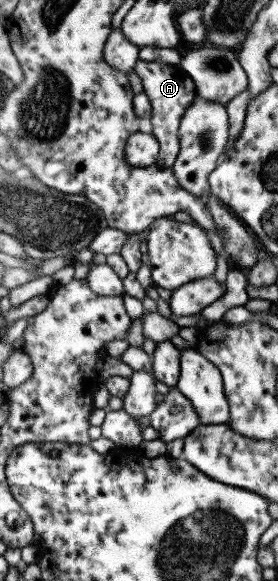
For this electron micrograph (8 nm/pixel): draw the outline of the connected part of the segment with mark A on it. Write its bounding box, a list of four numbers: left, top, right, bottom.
[134,61,195,168]

